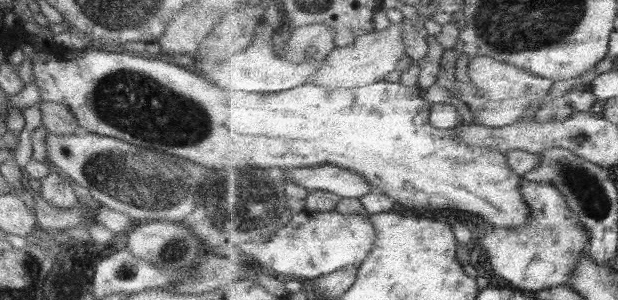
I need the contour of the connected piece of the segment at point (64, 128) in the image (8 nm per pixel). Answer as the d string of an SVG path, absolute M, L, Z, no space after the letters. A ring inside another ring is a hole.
M43 102L40 103L42 126L54 135L85 135L85 130L79 126L77 117L73 111L61 103Z

